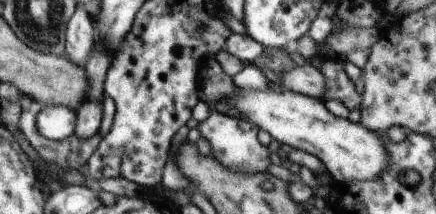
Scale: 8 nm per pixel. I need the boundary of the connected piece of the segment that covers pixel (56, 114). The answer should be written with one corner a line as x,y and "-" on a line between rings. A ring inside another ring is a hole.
43,105
36,116
36,129
47,140
61,141
74,132
77,112
65,105

